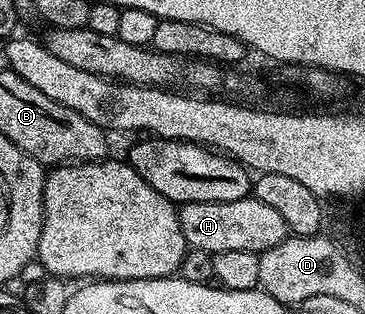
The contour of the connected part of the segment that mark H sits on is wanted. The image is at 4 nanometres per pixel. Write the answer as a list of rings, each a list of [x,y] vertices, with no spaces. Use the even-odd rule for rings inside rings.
[[[254,197],[238,199],[237,201],[193,201],[182,204],[178,208],[179,227],[190,250],[203,250],[210,256],[217,253],[245,253],[254,251],[256,253],[267,251],[273,245],[281,245],[283,239],[288,238],[289,232],[285,225],[285,217],[275,212],[271,206],[265,205],[265,201]]]

